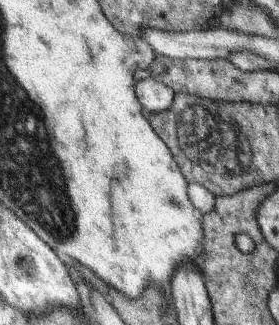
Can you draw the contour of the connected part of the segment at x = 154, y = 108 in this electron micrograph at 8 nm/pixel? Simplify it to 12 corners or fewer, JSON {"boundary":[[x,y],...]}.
{"boundary":[[154,77],[137,83],[148,115],[170,109],[174,89]]}

